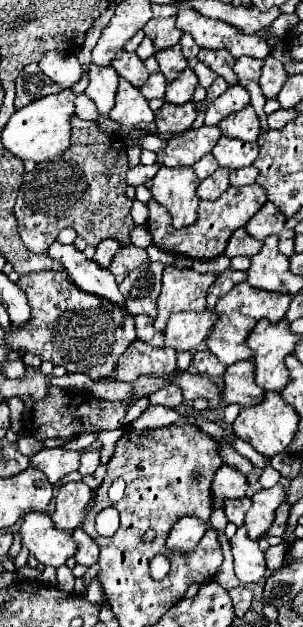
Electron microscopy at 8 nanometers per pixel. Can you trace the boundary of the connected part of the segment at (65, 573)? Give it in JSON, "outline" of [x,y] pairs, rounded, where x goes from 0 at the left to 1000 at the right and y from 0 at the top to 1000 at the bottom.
{"outline":[[[195,903],[195,906],[188,906],[182,938],[208,941],[208,944],[241,944],[241,931],[248,931],[248,922],[241,922],[234,906],[228,906],[228,903]]]}

